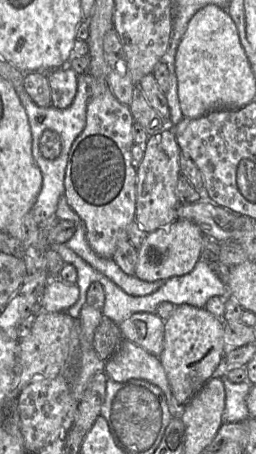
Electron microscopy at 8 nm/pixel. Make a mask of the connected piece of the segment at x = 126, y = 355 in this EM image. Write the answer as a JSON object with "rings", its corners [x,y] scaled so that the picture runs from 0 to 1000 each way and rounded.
{"rings":[[[480,753],[449,784],[418,800],[410,800],[406,822],[414,826],[414,839],[422,833],[457,844],[488,844],[504,839],[566,839],[621,852],[645,870],[645,879],[652,883],[672,921],[707,921],[719,894],[699,892],[676,874],[621,786],[578,778],[543,762]]]}

